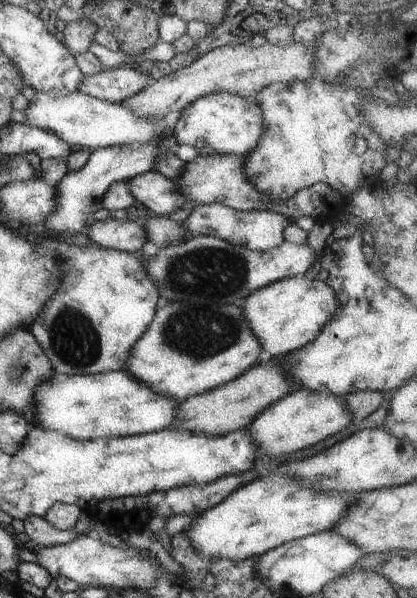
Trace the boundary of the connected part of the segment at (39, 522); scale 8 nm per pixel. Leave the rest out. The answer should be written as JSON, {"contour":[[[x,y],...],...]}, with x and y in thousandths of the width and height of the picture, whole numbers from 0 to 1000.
{"contour":[[[67,863],[58,871],[60,901],[77,901],[91,915],[125,915],[156,910],[185,900],[189,895],[177,885],[139,885],[129,881],[110,866],[91,863]]]}

